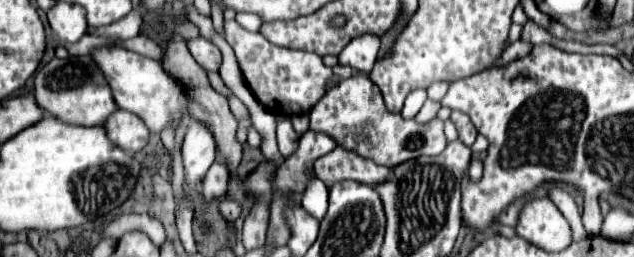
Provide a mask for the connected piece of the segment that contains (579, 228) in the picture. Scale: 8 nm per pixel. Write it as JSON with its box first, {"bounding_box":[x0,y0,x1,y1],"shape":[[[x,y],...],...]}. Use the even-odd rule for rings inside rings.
{"bounding_box":[549,187,587,241],"shape":[[[555,187],[555,189],[549,191],[549,199],[559,207],[559,211],[563,213],[563,217],[569,221],[571,231],[573,231],[573,239],[575,239],[575,241],[581,241],[583,237],[587,237],[587,233],[585,233],[585,229],[583,229],[583,223],[581,223],[579,209],[577,209],[573,197],[571,197],[567,191]]]}

